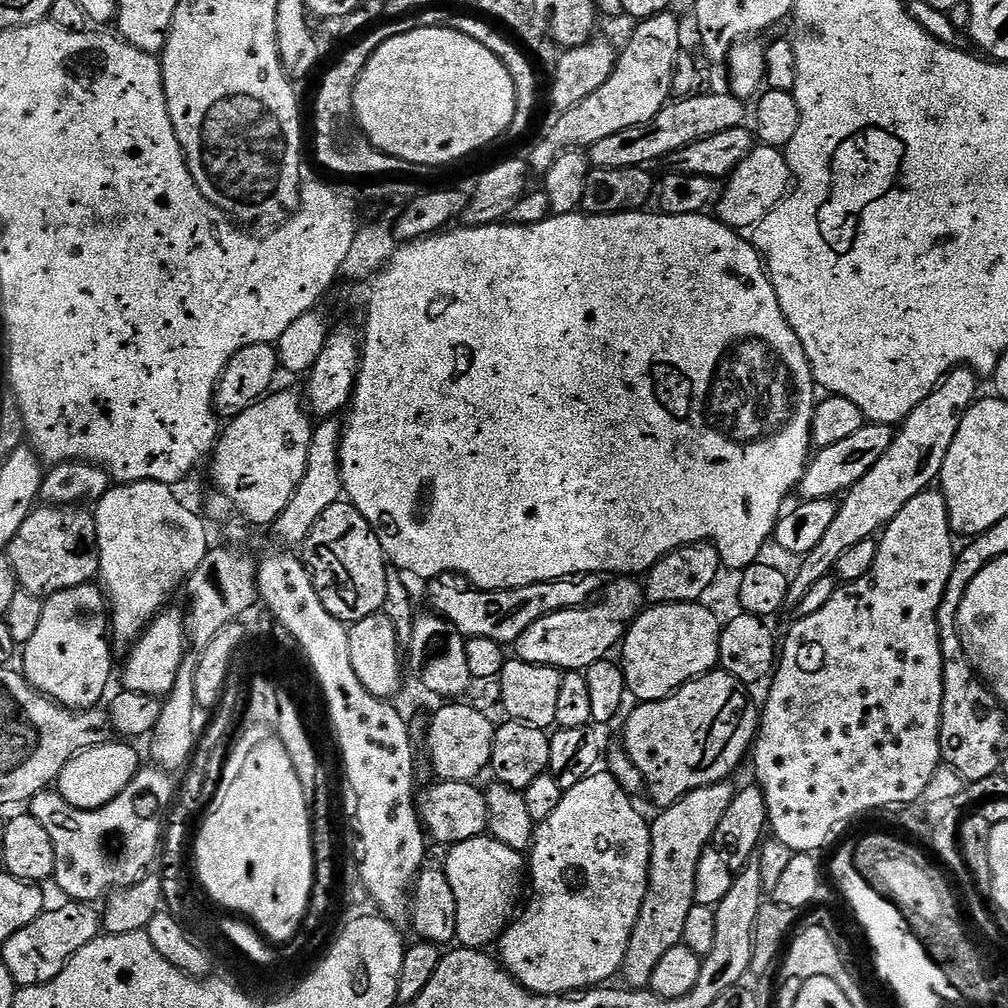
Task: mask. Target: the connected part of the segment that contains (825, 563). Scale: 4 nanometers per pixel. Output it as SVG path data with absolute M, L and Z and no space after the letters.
M953 368L904 419L893 435L890 450L886 450L886 454L882 454L882 458L870 466L868 473L856 485L843 493L834 514L834 522L830 522L822 542L818 542L818 546L814 546L814 550L810 550L799 561L800 569L796 576L794 572L788 585L789 605L800 604L802 598L806 598L810 586L826 578L835 569L838 558L842 558L850 546L873 539L895 518L898 510L910 502L910 498L929 491L937 483L942 462L946 462L946 450L950 450L950 442L954 442L954 434L960 429L966 410L977 399L976 383L978 377L971 368Z

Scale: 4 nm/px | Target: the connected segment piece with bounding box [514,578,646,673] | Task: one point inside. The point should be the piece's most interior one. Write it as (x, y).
(572, 640)

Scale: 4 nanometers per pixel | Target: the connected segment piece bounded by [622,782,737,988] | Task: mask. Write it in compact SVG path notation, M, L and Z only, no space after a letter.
M721 782L711 784L705 788L699 788L693 792L687 792L681 796L677 804L669 804L664 812L655 821L651 821L652 853L650 854L650 870L648 871L648 893L642 902L642 910L638 914L638 922L634 926L634 934L630 934L630 946L626 950L626 958L622 969L627 983L634 988L644 988L651 985L654 966L665 956L666 950L670 950L675 944L681 943L685 929L686 918L695 905L696 875L699 872L699 859L709 847L716 836L716 828L722 822L724 812L730 806L730 802L736 796L737 789L731 788L731 783Z

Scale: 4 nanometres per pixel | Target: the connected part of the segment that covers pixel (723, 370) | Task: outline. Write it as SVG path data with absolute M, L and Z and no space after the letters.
M760 340L737 344L716 369L707 402L711 419L741 442L763 439L778 431L792 415L794 403L790 372L784 369L784 364L785 361Z

